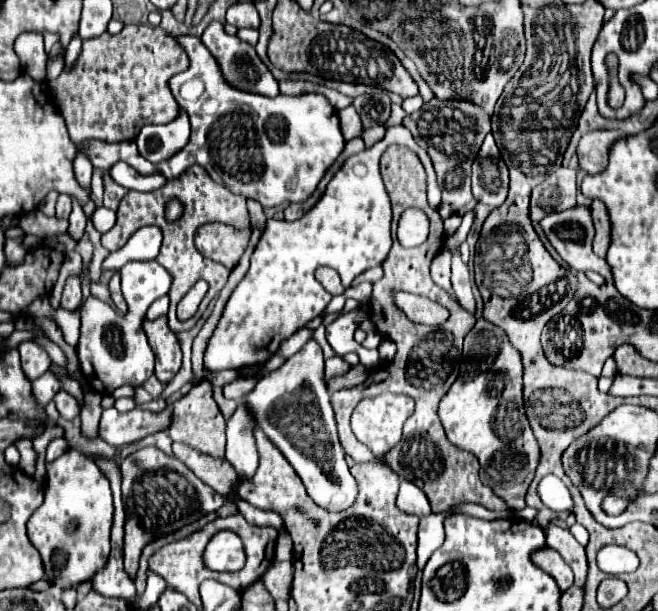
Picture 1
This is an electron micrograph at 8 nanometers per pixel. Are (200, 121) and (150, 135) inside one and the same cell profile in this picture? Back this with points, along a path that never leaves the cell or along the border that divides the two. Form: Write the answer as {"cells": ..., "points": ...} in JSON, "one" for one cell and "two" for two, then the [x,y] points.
{"cells":"two","points":[[169,159],[177,154],[177,152],[180,152],[190,140],[190,118],[189,115],[186,115],[186,110],[180,107]]}

